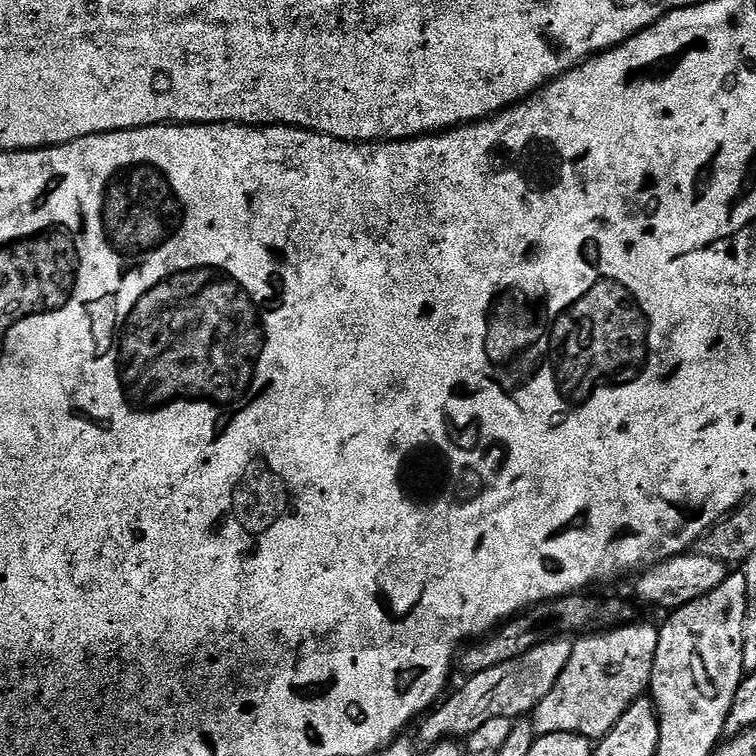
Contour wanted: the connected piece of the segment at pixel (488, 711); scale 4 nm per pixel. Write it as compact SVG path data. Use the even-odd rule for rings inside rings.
M549 638L526 654L516 656L510 662L502 662L502 666L494 666L482 674L469 677L464 686L452 696L450 694L421 721L421 740L428 746L444 739L460 740L478 730L483 722L491 718L506 717L513 720L535 712L542 698L554 690L554 682L558 682L562 670L566 670L572 645L573 641L568 638Z

